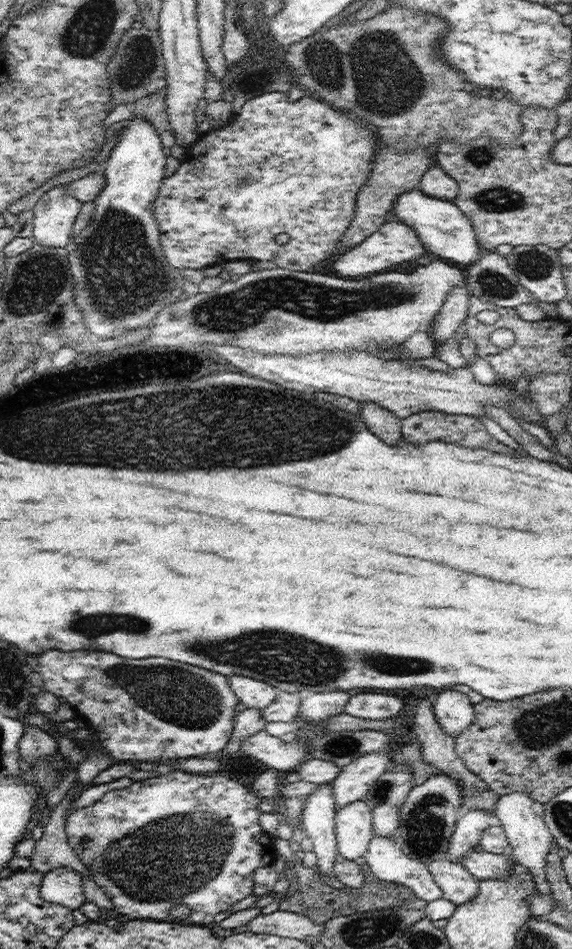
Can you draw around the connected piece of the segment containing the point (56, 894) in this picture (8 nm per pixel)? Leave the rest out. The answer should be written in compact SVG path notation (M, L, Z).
M59 866L47 872L42 879L40 896L47 902L79 909L87 900L80 873L67 866Z

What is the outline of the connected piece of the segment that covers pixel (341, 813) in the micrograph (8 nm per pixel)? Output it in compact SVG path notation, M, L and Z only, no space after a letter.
M365 798L336 809L335 835L338 852L348 860L365 856L373 831L373 814Z

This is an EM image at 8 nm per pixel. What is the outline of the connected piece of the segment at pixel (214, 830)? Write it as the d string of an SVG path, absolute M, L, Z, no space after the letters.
M174 770L166 775L157 774L156 777L146 778L141 781L133 781L130 786L118 790L108 791L98 802L91 803L86 808L76 809L67 814L65 829L69 845L74 848L78 858L86 865L91 877L99 887L111 898L113 908L118 914L124 914L131 919L146 919L147 921L170 920L170 911L178 904L188 904L192 908L188 923L192 925L211 926L214 916L219 912L227 911L234 902L253 894L254 873L260 867L271 865L276 856L274 849L274 837L266 833L260 827L258 818L260 810L258 803L264 801L259 798L250 787L240 784L237 780L222 773L190 773L187 771Z

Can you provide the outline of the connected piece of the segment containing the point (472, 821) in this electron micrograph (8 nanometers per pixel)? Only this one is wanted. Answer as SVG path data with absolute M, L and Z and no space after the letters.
M484 809L463 811L456 821L447 853L463 859L463 856L479 844L483 832L496 822L496 814Z

